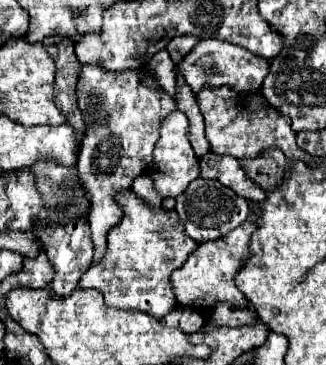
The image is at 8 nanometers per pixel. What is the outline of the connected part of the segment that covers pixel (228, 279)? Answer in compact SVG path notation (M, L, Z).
M248 216L248 220L244 224L240 224L236 230L228 232L224 238L200 244L198 250L192 252L190 258L184 262L184 266L174 270L170 276L176 300L184 306L198 308L198 310L212 310L218 302L226 302L236 308L246 308L248 300L236 288L234 276L238 274L242 264L246 264L250 258L250 236L254 230L256 230L256 222L252 216Z

